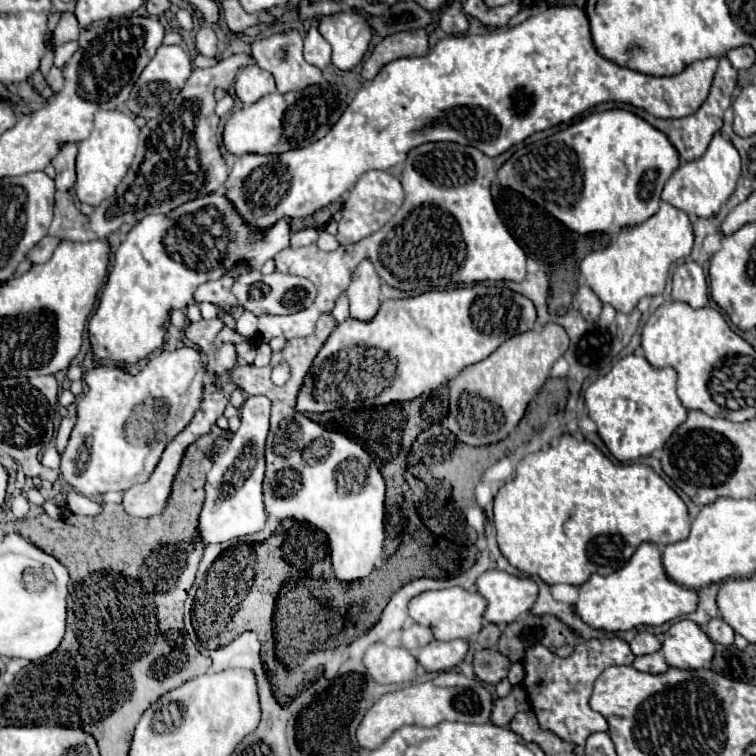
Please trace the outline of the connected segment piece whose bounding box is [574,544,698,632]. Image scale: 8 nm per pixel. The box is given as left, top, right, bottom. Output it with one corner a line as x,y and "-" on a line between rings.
642,544
634,556
628,560
628,564
620,570
616,570
610,576
600,576
594,574
586,584
578,588
578,600
574,602
574,614
582,618
584,624
588,624
594,630
602,632
618,632
618,630
632,630
640,626
662,626
664,622
670,622
678,618
680,614
690,614
696,610
698,602
698,592
682,588
674,584
662,568
662,558
660,558
660,548
656,544

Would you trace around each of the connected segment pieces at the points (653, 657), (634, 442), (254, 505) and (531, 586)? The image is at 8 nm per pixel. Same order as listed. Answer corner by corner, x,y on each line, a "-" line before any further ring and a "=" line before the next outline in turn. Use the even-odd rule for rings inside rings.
654,652
654,654
646,654
638,658
638,672
646,672
646,674
664,674
668,670
668,664
664,662
662,652
=
624,356
618,360
608,374
586,388
584,404
598,428
598,436
618,462
630,462
660,450
686,420
686,408
682,408
676,396
674,368
656,370
642,356
=
248,396
240,406
242,424
230,440
228,448
218,454
212,470
206,476
206,502
200,512
200,536
206,544
224,542
232,538
240,538
246,534
254,534
266,524
266,508
264,508
264,450
266,436
270,428
270,398
266,396
=
488,570
484,572
478,580
476,580
476,588
478,592
486,598
488,602
488,608
484,612
484,620
492,622
492,624
498,624
498,626
504,626
504,624
510,624
514,622
520,614
528,612
532,608
532,604
536,602
536,596
538,596
538,586
534,580
530,578
518,578
518,576
512,576
512,574
506,574
506,572
500,572
500,570

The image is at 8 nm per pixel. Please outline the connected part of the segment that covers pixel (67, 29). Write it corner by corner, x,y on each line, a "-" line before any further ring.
64,12
56,30
52,32
52,44
66,44
70,40
78,40
80,34
80,26
78,20
72,12

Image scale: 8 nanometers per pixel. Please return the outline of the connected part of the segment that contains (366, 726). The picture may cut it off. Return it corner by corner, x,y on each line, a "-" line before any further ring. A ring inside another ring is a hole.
442,672
434,680
412,684
402,690
384,694
364,714
364,718
356,730
356,738
362,748
374,750
382,744
382,740
386,740
392,732
396,732
402,726
430,728
430,726
436,726
444,720
486,724
490,720
490,710
492,710
492,696
476,678
466,678
456,672

